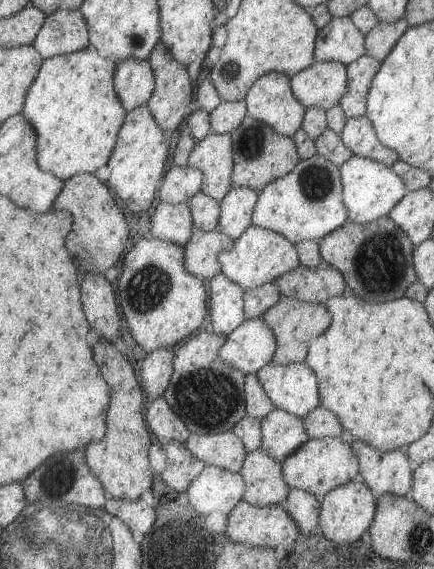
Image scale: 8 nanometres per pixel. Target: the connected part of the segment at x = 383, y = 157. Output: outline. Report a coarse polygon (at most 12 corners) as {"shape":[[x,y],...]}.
{"shape":[[365,116],[346,118],[340,138],[352,155],[387,167],[399,160]]}

